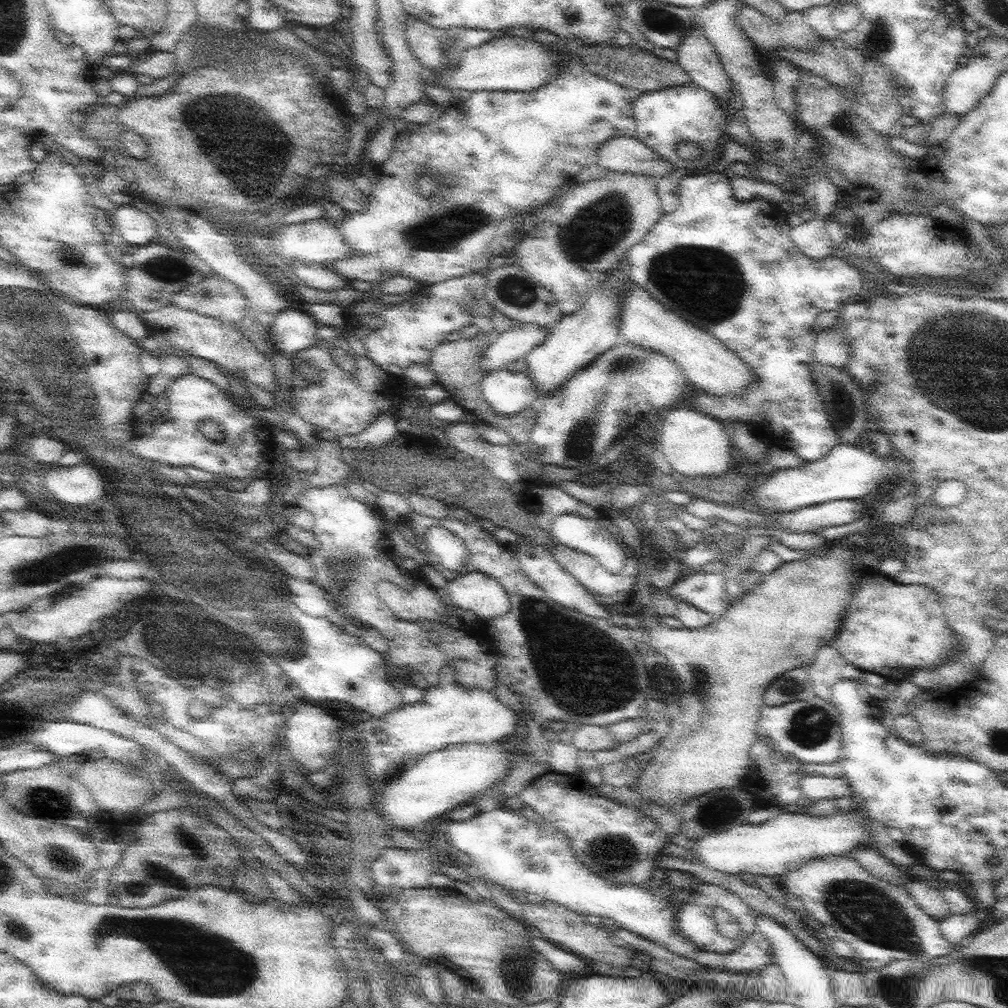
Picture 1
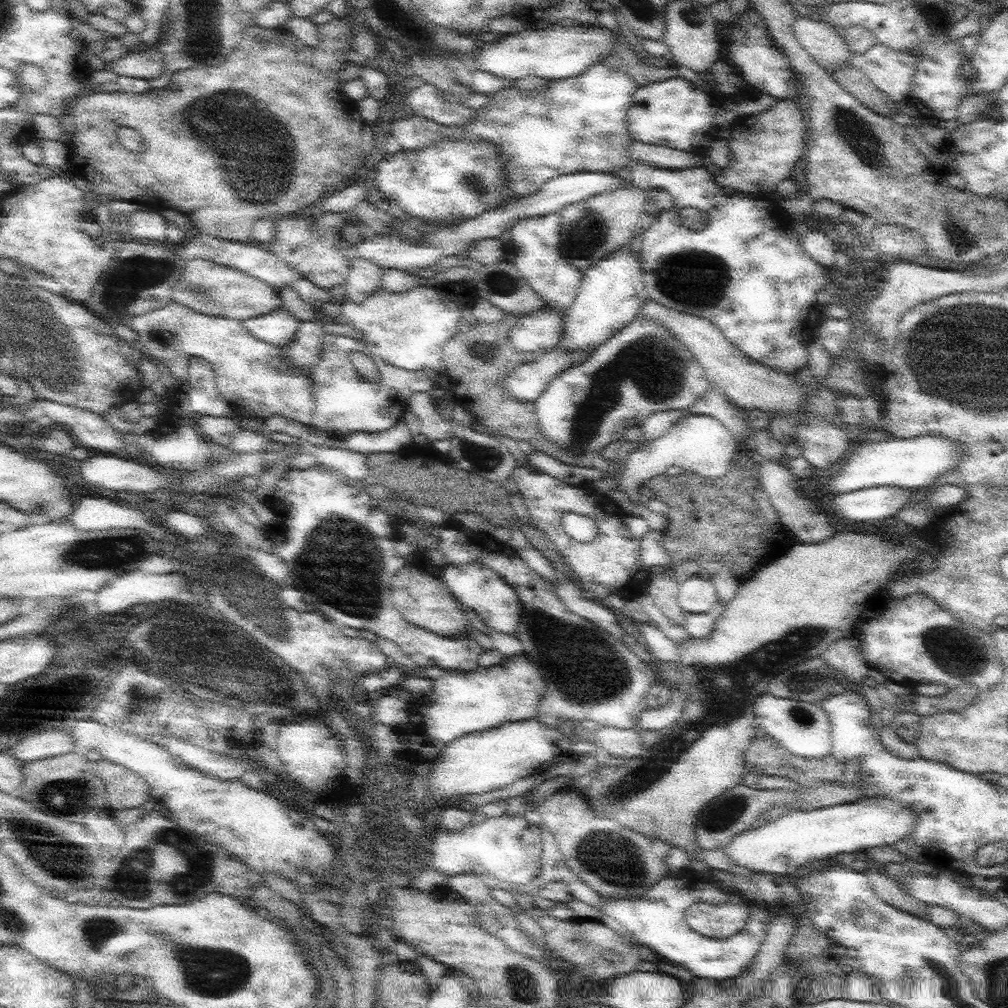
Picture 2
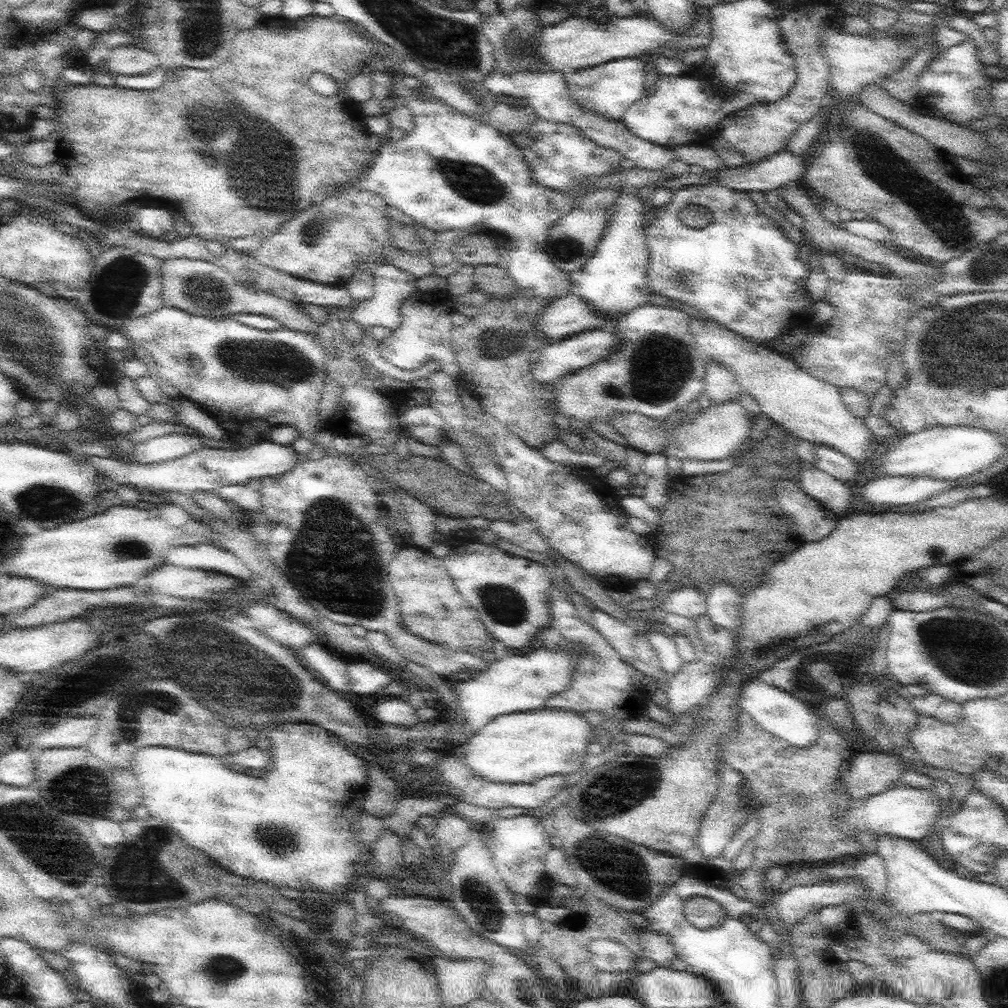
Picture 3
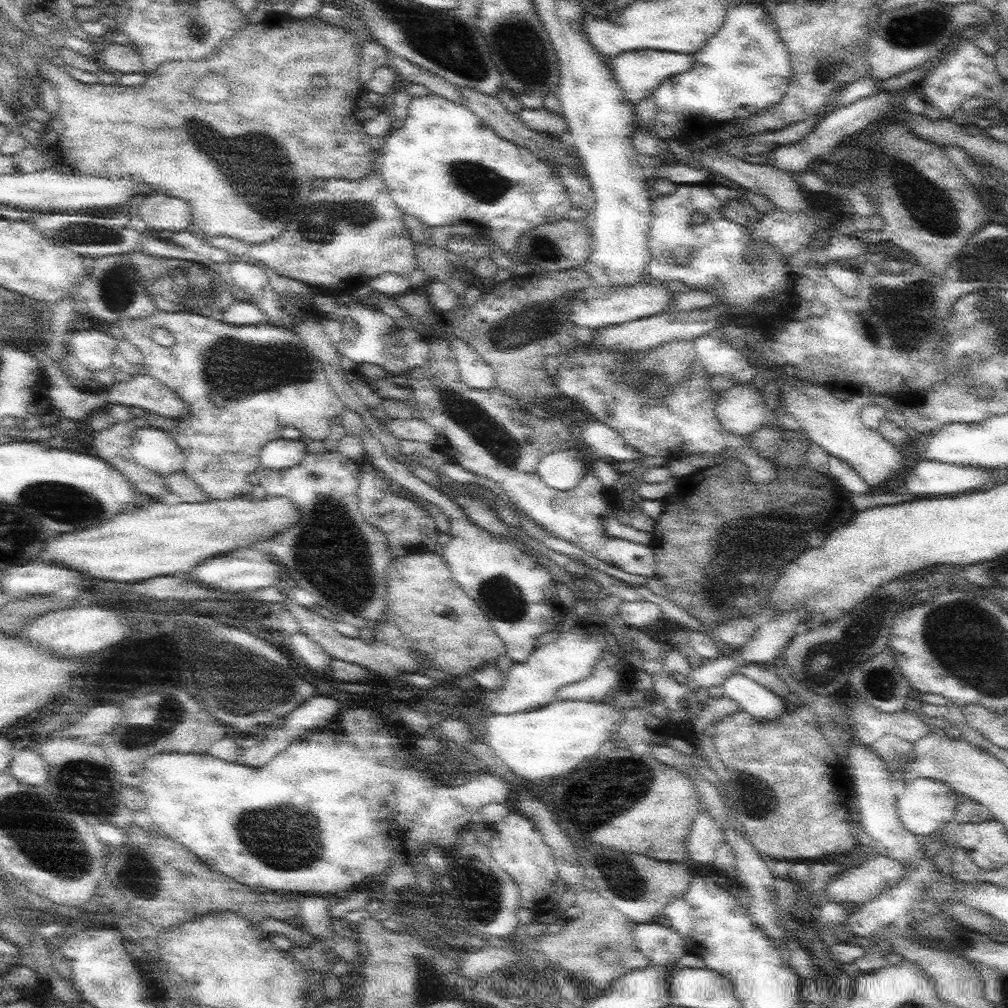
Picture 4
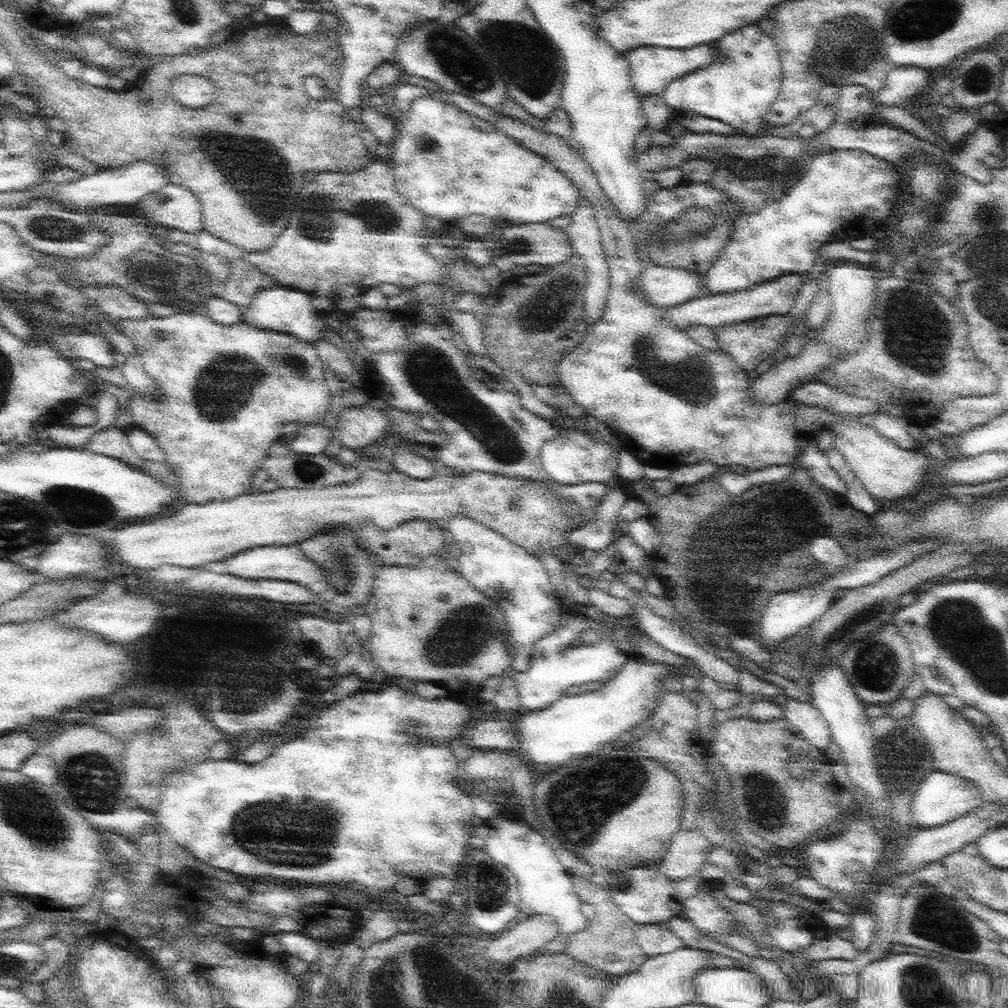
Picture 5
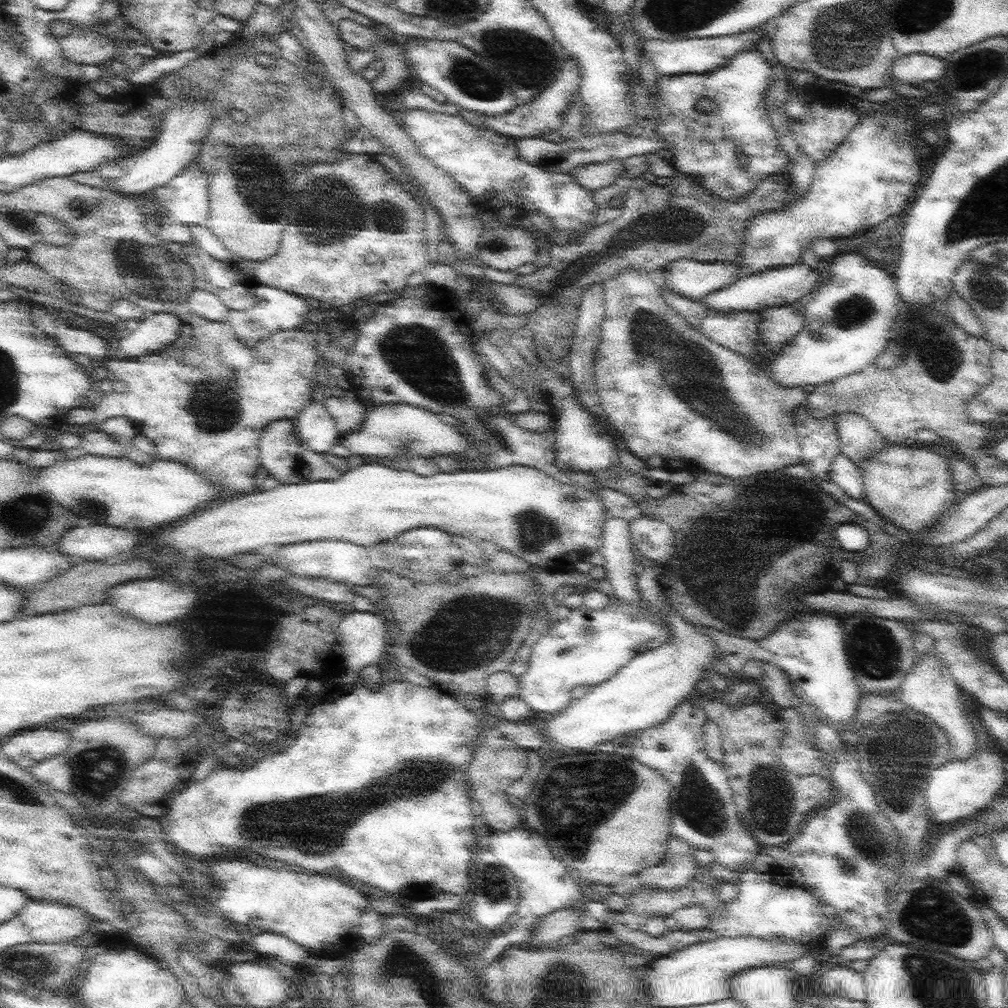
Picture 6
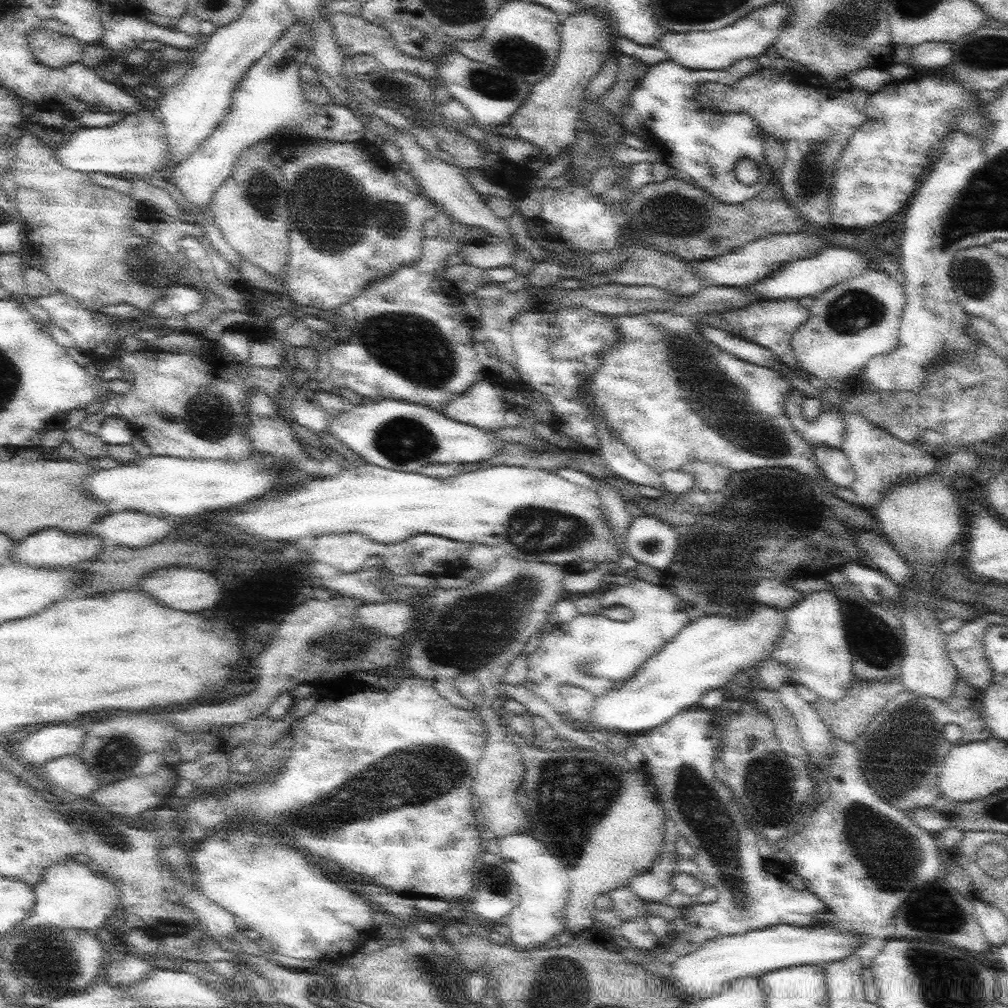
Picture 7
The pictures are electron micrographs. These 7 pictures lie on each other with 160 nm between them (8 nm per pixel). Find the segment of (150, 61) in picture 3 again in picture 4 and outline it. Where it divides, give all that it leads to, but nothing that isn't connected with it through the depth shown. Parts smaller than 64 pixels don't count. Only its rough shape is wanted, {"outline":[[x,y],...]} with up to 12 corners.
{"outline":[[131,43],[98,47],[103,69],[123,74],[145,70]]}

